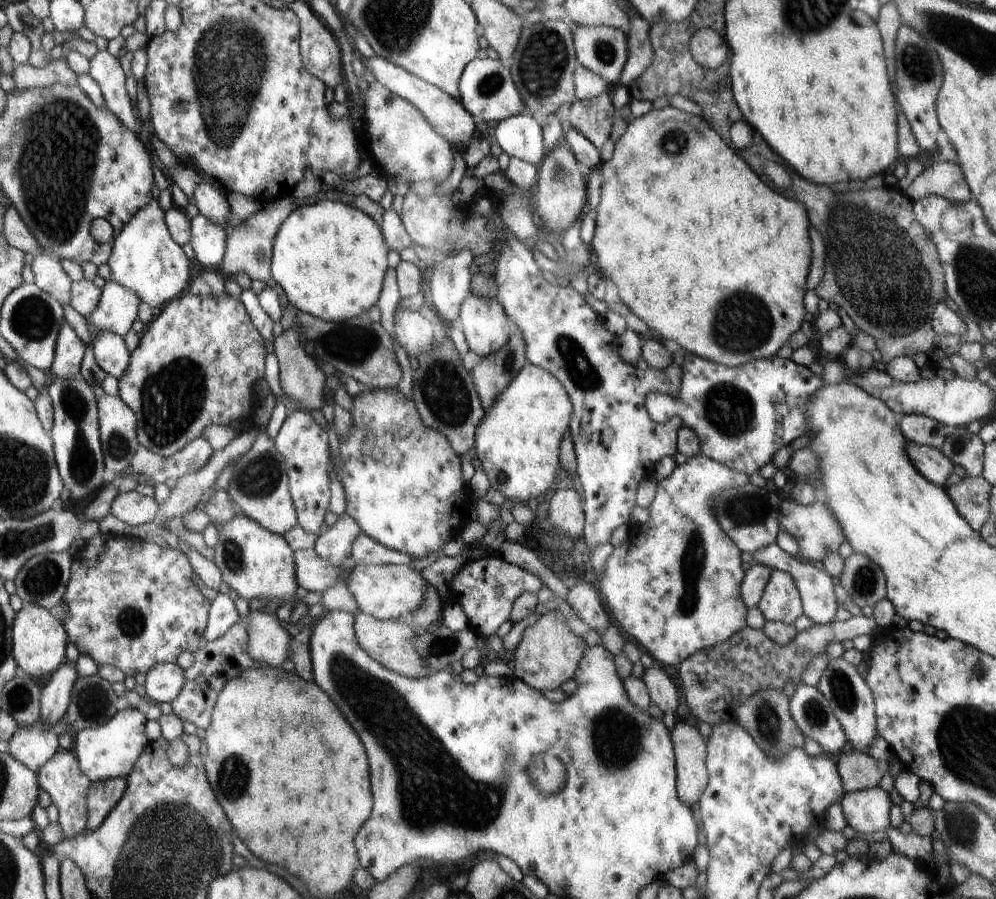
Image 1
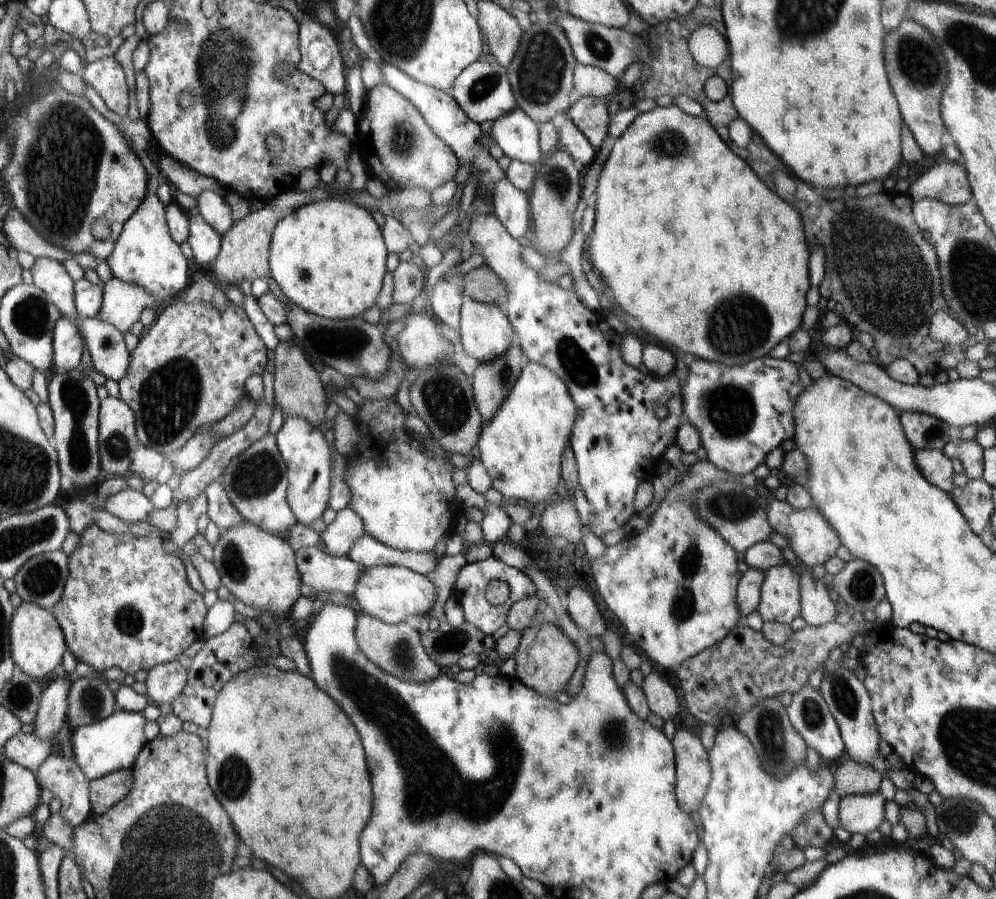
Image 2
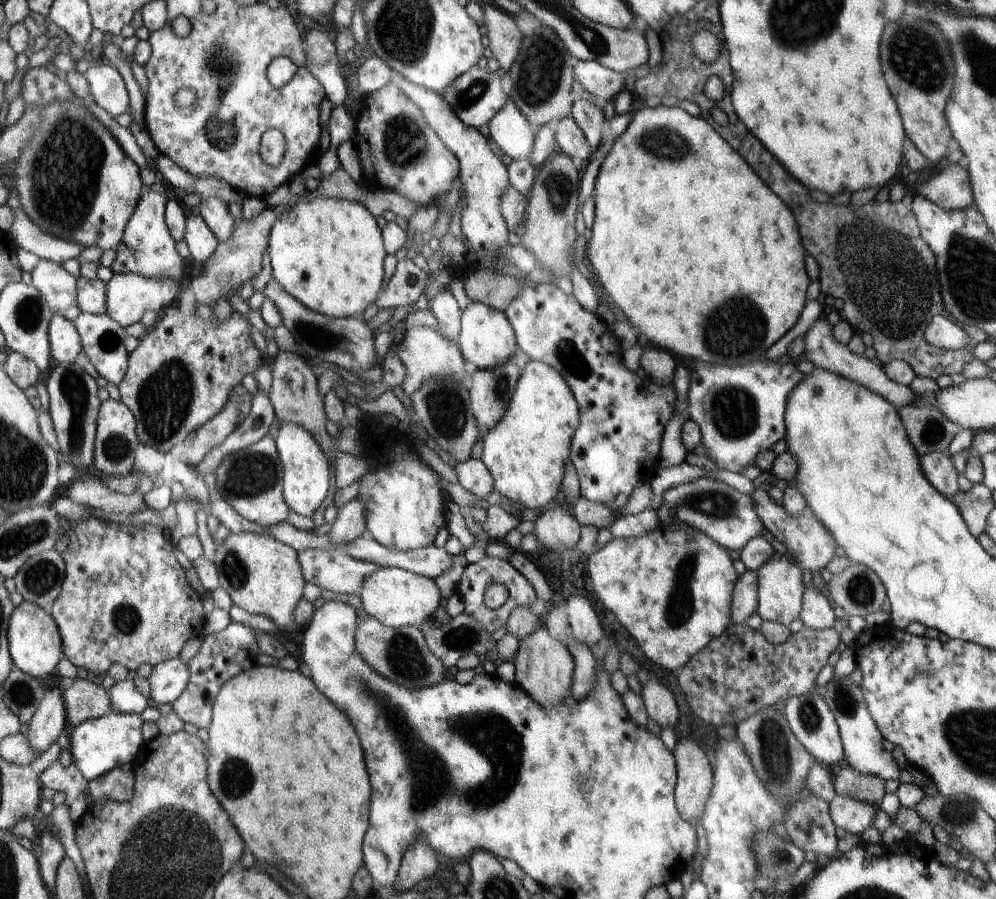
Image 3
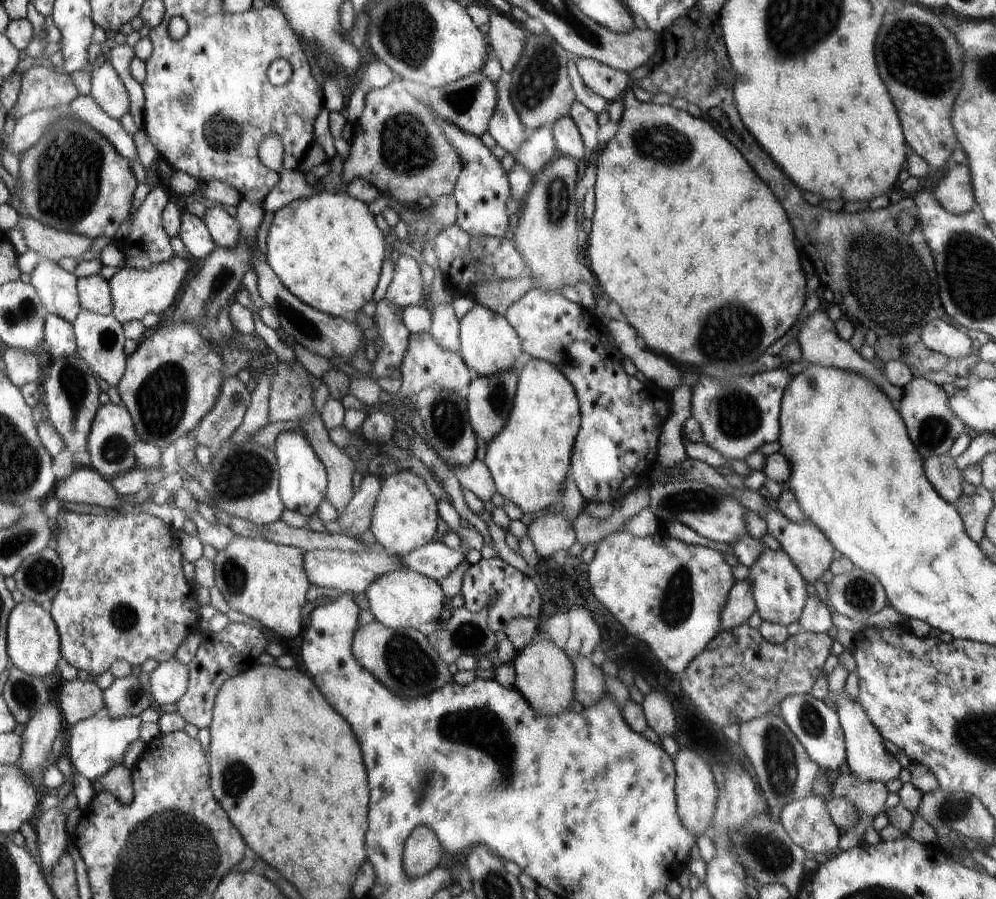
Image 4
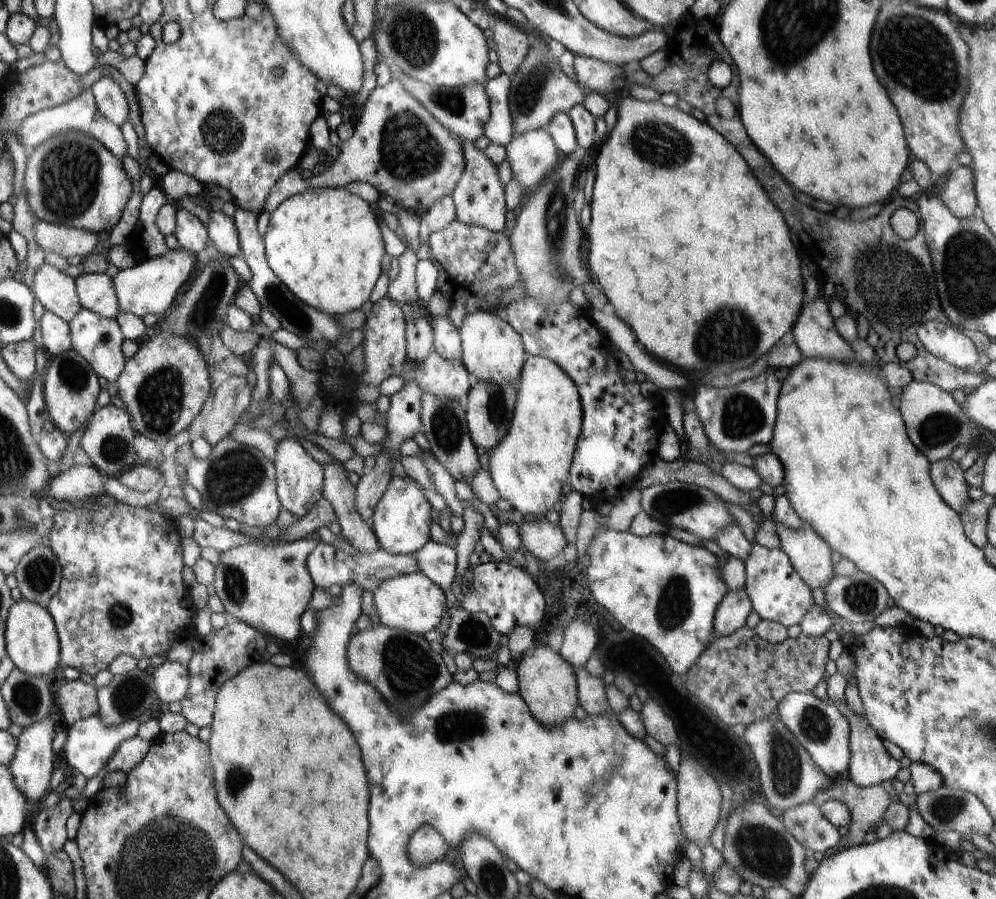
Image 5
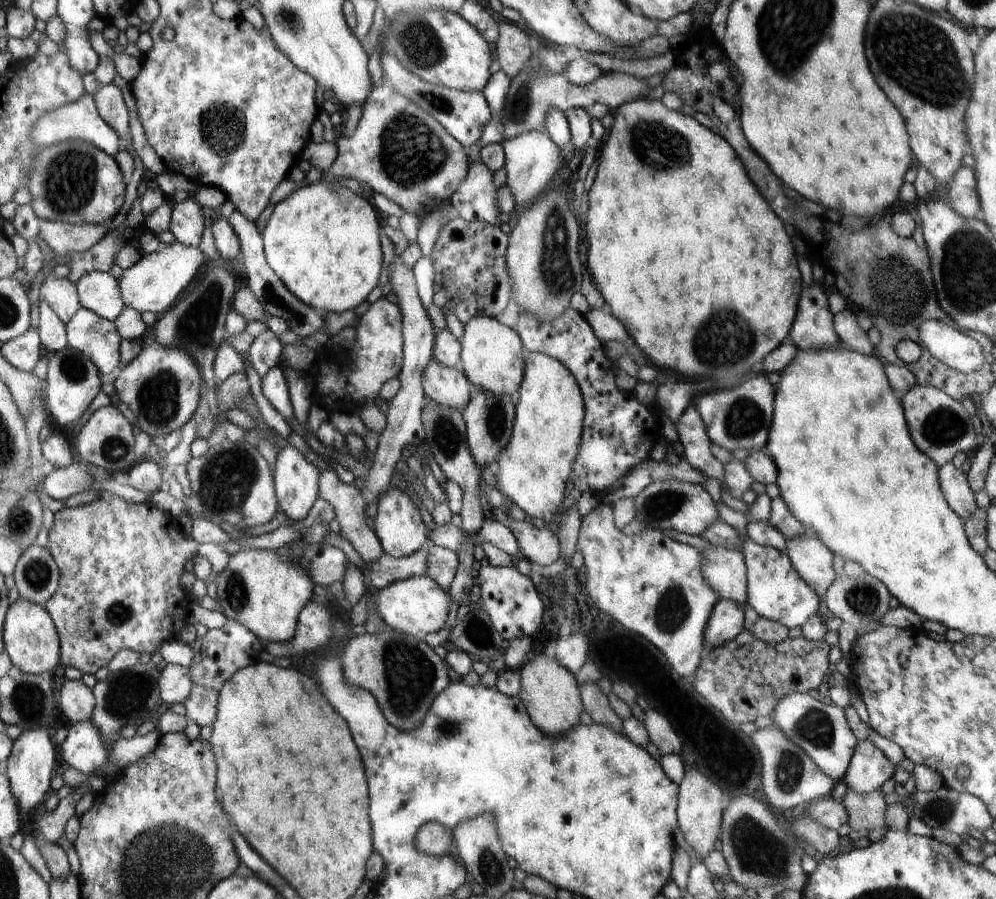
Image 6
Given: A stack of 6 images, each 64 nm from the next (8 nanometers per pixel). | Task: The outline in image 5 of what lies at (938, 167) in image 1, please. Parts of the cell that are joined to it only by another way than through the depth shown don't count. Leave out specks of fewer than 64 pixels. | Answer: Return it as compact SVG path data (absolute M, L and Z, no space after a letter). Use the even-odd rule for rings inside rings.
M956 164L950 172L940 200L958 219L967 219L979 214L973 170Z

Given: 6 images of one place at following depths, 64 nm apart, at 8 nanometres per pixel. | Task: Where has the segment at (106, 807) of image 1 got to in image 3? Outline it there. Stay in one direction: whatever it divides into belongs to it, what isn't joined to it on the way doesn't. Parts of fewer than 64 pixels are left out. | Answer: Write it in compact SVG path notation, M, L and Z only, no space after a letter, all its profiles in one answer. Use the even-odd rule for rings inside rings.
M126 764L90 781L88 793L92 797L92 802L98 800L128 802L132 798L134 782L133 768L131 764Z

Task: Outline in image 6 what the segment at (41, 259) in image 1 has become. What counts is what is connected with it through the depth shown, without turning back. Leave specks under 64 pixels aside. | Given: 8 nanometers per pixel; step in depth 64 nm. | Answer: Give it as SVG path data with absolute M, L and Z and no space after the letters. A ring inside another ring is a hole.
M53 270L46 275L46 280L40 285L39 296L56 313L56 316L64 323L81 309L77 288L66 277L56 278Z

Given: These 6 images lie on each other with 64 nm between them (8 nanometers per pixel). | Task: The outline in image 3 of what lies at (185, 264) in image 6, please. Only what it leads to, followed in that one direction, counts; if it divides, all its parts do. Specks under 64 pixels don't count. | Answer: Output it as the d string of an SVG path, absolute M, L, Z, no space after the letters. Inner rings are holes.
M114 274L106 284L106 314L124 330L135 323L141 323L146 310L161 314L171 306L179 286L168 278L144 278L140 274Z

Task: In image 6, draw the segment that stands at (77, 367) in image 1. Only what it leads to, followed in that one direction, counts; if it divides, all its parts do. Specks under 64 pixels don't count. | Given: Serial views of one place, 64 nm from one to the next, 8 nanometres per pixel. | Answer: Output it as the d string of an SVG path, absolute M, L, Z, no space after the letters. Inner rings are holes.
M39 297L39 324L37 331L45 353L51 355L68 347L65 324L56 313Z

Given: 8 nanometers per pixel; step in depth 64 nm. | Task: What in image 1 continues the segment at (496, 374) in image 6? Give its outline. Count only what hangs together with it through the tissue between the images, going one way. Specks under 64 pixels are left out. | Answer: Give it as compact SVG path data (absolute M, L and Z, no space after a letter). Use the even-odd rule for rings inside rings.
M470 294L460 306L459 316L459 328L464 333L468 348L481 357L489 356L498 352L500 348L504 348L515 330L504 308L496 298L482 298L482 296Z

